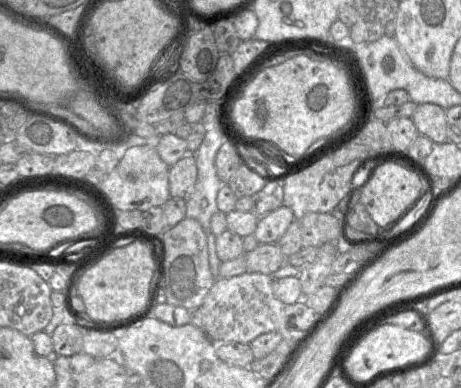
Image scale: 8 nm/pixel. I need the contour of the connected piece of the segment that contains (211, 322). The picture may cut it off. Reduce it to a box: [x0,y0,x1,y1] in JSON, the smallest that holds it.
[201,272,284,344]

